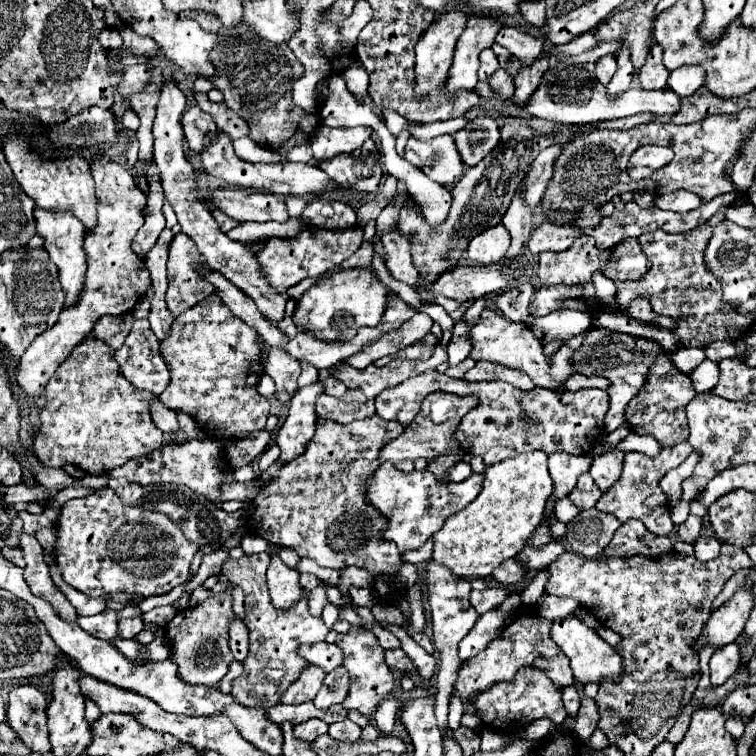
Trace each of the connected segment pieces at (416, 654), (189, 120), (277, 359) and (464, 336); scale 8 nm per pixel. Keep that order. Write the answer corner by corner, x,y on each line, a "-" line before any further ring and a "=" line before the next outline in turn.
375,620
375,623
391,631
393,635
401,641
401,649
407,653
407,657
409,657
409,659
413,659
413,663
415,663
415,667
417,667
419,675
421,675
425,681
433,679
433,675
435,675
435,667
437,667
437,659
435,659
433,655
425,653
425,649
423,649
423,647
419,647
419,645
417,645
417,643
415,643
407,633
405,633
405,629
403,629
403,627
379,622
377,620
=
197,105
183,113
181,125
185,131
185,139
189,143
189,149
195,153
201,153
201,149
209,145
211,139
217,135
217,125
213,123
211,115
203,113
=
273,347
265,371
273,377
277,385
277,399
281,403
287,403
297,391
297,379
301,373
299,361
291,359
291,355
285,355
285,347
=
459,319
453,327
453,343
449,345
449,365
459,365
469,357
469,325

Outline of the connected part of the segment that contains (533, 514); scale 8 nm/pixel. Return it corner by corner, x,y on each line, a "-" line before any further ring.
543,451
521,453
489,465
483,477
485,483
479,497
457,515
451,515
443,529
433,535
433,559
467,579
489,577
497,565
515,557
525,547
527,537
541,523
543,507
553,491

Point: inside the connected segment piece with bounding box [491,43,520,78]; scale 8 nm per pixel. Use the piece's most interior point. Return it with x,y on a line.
507,61

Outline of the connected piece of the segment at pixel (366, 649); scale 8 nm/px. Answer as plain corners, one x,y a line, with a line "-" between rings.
353,626
347,633
337,635
335,645
343,649
343,653
345,653
343,665
351,675
351,689
349,689
347,699
343,701
343,707
347,711
357,709
365,717
373,717
375,709
381,705
381,701
387,699
387,695
391,693
391,689
395,685
393,673
383,661
383,649
381,649
378,639
373,633
365,631
362,627

